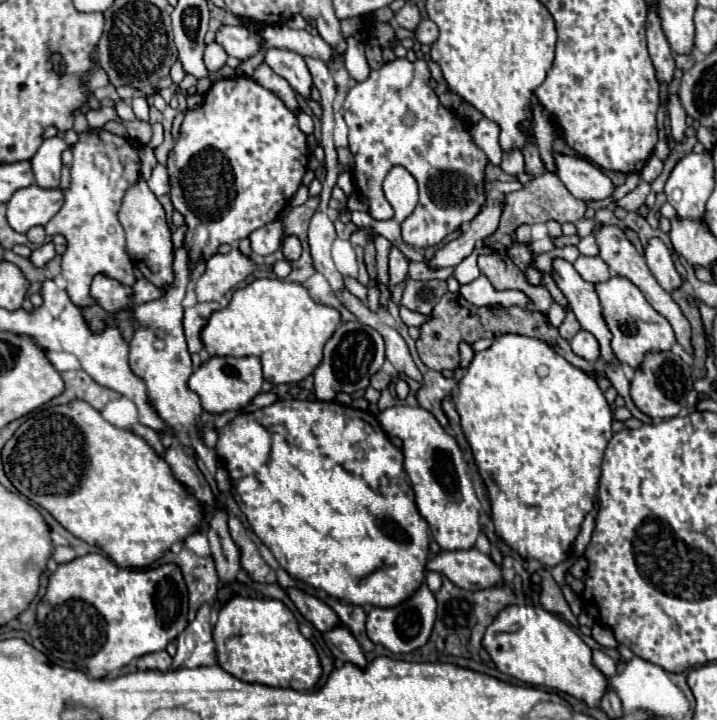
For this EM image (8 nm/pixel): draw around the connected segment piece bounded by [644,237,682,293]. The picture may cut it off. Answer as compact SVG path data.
M652 237L646 245L646 263L652 271L652 275L656 277L656 281L660 283L660 287L664 291L674 291L680 287L682 279L678 275L678 271L674 269L674 263L672 263L672 255L670 255L670 249L664 245L662 239L658 237Z

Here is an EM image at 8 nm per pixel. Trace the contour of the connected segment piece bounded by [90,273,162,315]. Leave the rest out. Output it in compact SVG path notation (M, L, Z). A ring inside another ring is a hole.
M98 273L92 279L90 295L100 307L104 307L108 313L116 315L122 311L130 311L140 303L158 299L162 295L162 291L146 279L138 279L134 285L124 285L118 279Z

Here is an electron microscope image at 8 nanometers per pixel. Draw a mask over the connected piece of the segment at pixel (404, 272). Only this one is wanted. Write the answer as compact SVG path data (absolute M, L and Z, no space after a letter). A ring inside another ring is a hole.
M395 246L389 253L389 283L393 287L405 280L408 276L409 261L404 254Z

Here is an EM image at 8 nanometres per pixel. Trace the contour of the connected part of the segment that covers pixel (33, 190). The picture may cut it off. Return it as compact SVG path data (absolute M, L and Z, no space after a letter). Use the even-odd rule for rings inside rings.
M30 185L12 195L8 201L6 219L14 231L26 235L32 227L46 225L56 211L60 211L62 203L64 195L60 189L40 189Z

